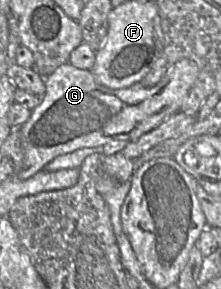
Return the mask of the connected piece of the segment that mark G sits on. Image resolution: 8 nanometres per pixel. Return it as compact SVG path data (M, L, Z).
M182 59L153 87L137 82L128 88L111 89L97 83L91 70L78 69L69 63L60 65L44 78L46 91L41 102L21 127L24 157L16 175L21 180L27 180L44 170L55 157L82 148L103 146L113 140L136 141L180 110L198 74L195 61Z

